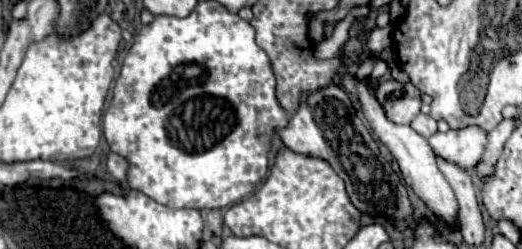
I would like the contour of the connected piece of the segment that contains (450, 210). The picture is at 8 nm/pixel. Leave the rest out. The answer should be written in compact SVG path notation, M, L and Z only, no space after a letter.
M343 76L341 80L341 86L347 90L347 92L353 92L357 96L357 100L361 102L361 108L365 112L365 118L369 120L373 132L379 136L379 140L391 150L391 154L395 156L395 160L399 162L399 168L401 168L401 174L403 174L403 180L407 182L407 186L427 204L427 208L437 216L441 218L449 228L459 228L459 202L449 186L449 182L443 178L437 162L435 162L435 154L433 150L429 148L427 140L423 136L419 136L411 126L399 126L399 124L393 124L393 122L387 122L385 114L383 114L383 108L379 106L379 102L375 102L375 94L371 90L369 84L353 78L353 76Z

